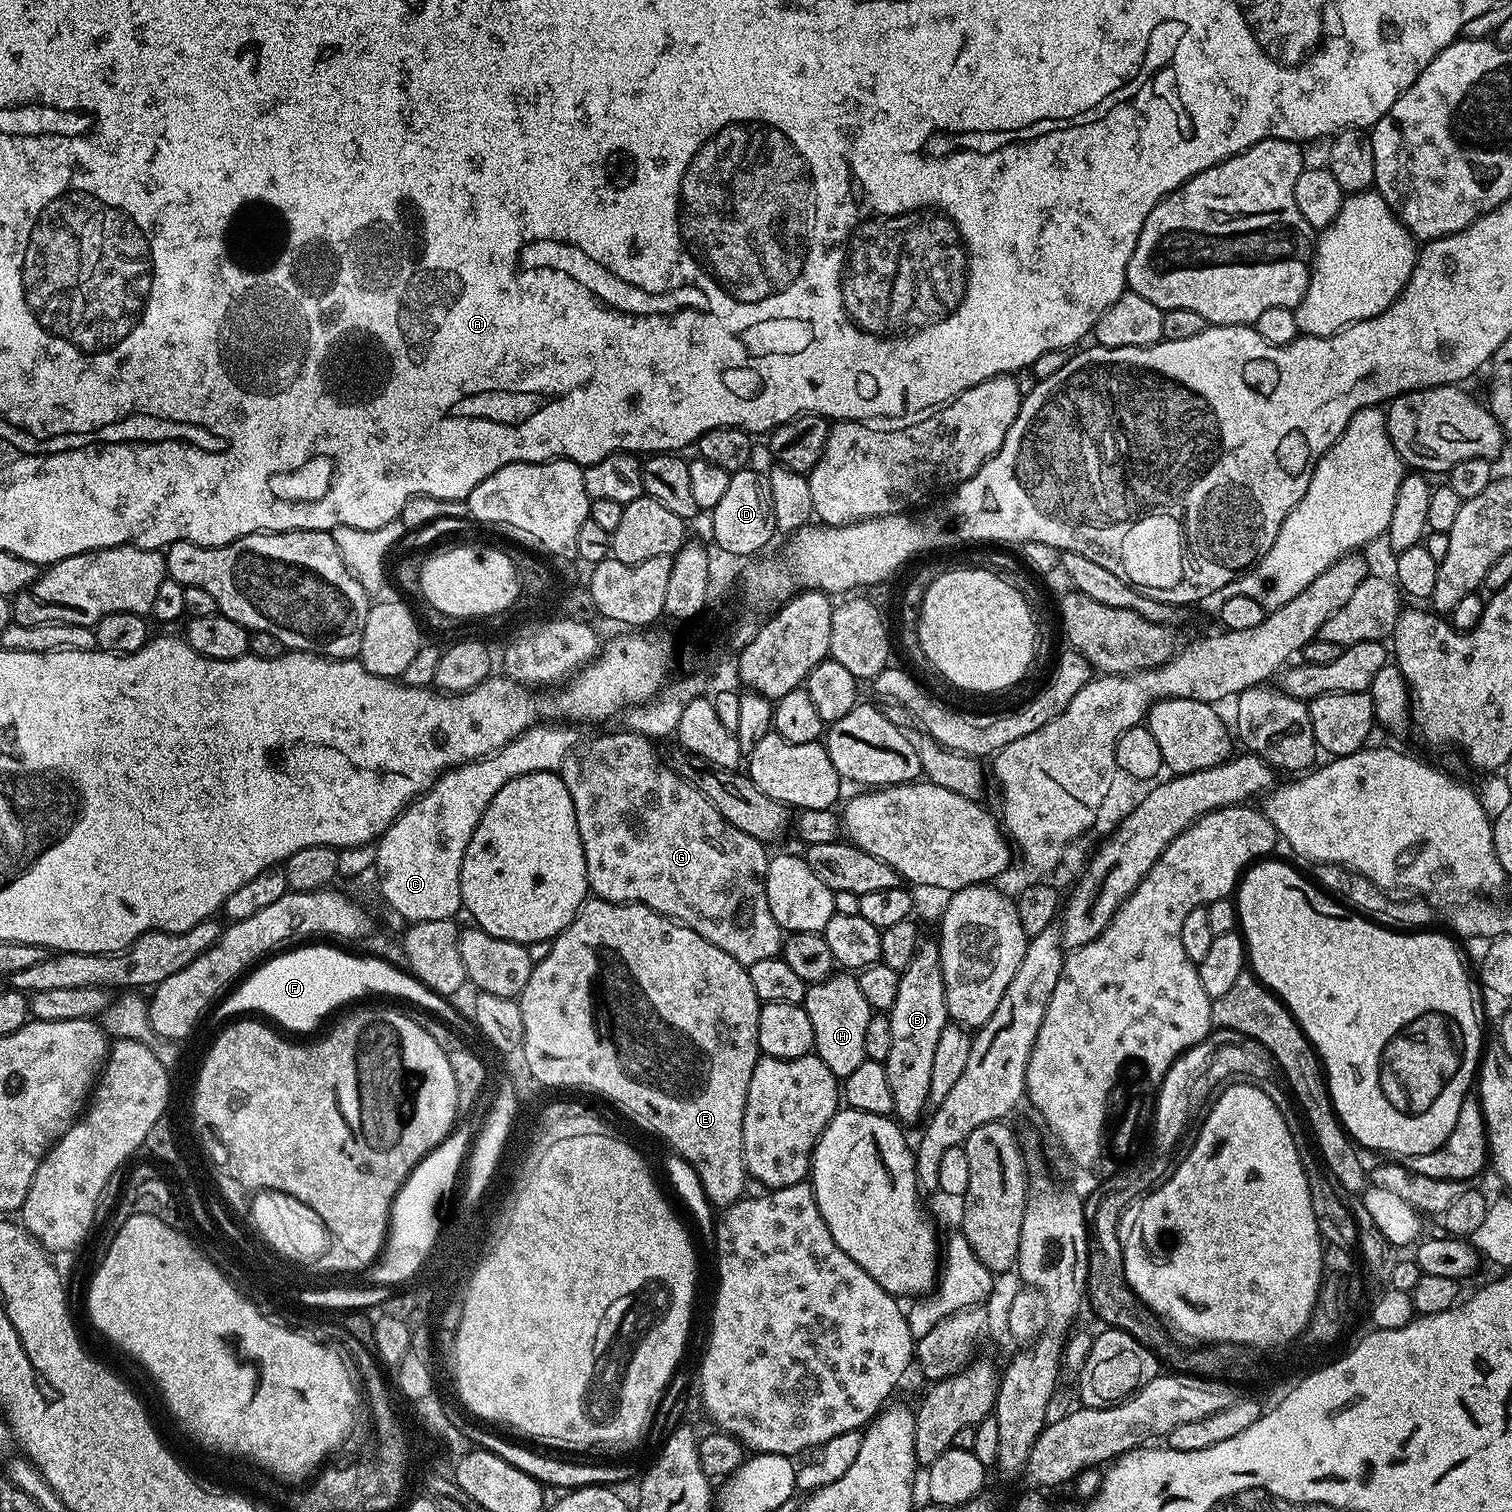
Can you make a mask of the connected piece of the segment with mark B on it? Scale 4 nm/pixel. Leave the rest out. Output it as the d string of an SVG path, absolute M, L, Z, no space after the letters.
M921 943L910 966L906 966L906 970L900 973L888 1021L894 1046L890 1046L890 1054L882 1063L886 1070L886 1082L890 1082L890 1094L894 1098L892 1111L901 1125L919 1125L925 1115L924 1108L929 1107L930 1070L934 1063L934 1050L938 1046L942 1030L950 1023L939 943Z

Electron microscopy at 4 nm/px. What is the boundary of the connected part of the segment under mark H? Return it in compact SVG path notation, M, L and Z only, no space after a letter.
M840 970L822 982L808 985L802 1007L814 1026L814 1052L838 1078L854 1074L866 1059L866 1026L874 1015L862 986L858 986L856 976Z

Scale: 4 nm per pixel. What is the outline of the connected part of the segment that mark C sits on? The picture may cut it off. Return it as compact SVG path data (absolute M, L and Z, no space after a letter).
M564 722L535 724L492 756L442 772L420 799L413 800L375 845L374 873L387 907L402 914L405 922L453 919L462 908L462 858L478 822L482 822L482 814L486 814L486 806L506 782L522 778L522 774L556 772L568 751L578 743L572 728L575 727Z

